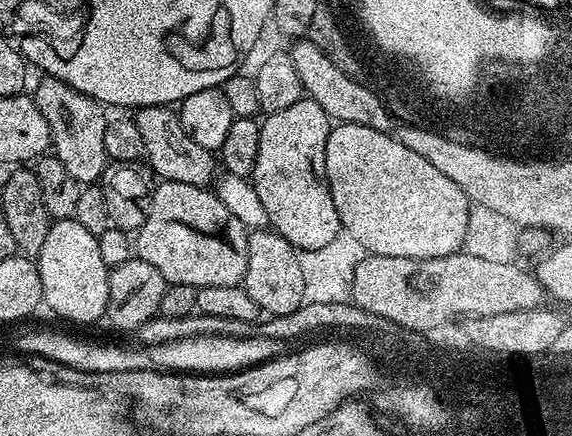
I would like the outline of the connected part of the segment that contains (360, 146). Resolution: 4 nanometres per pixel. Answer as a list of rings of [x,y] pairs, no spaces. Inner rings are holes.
[[[336,123],[328,132],[324,173],[328,176],[328,188],[334,197],[334,209],[338,209],[341,228],[349,231],[364,246],[367,254],[429,259],[454,255],[463,248],[470,206],[466,193],[462,193],[450,177],[438,173],[426,157],[418,157],[414,149],[406,149],[406,145],[378,129]]]

